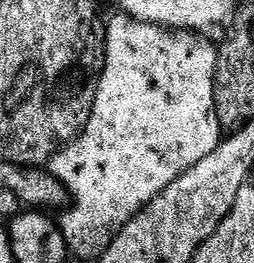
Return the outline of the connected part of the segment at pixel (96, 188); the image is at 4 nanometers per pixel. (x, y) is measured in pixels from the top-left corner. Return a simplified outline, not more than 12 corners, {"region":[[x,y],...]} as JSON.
{"region":[[107,25],[48,162],[86,223],[136,214],[222,141],[217,49]]}

